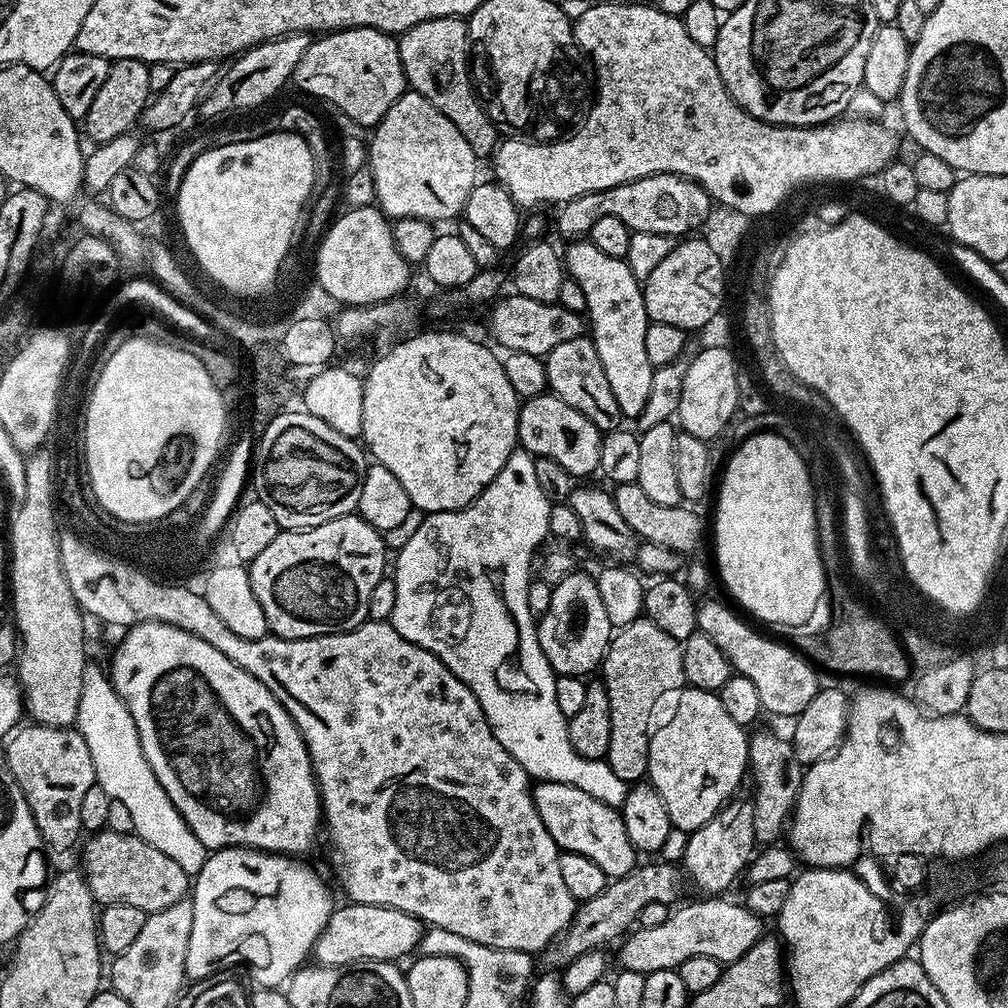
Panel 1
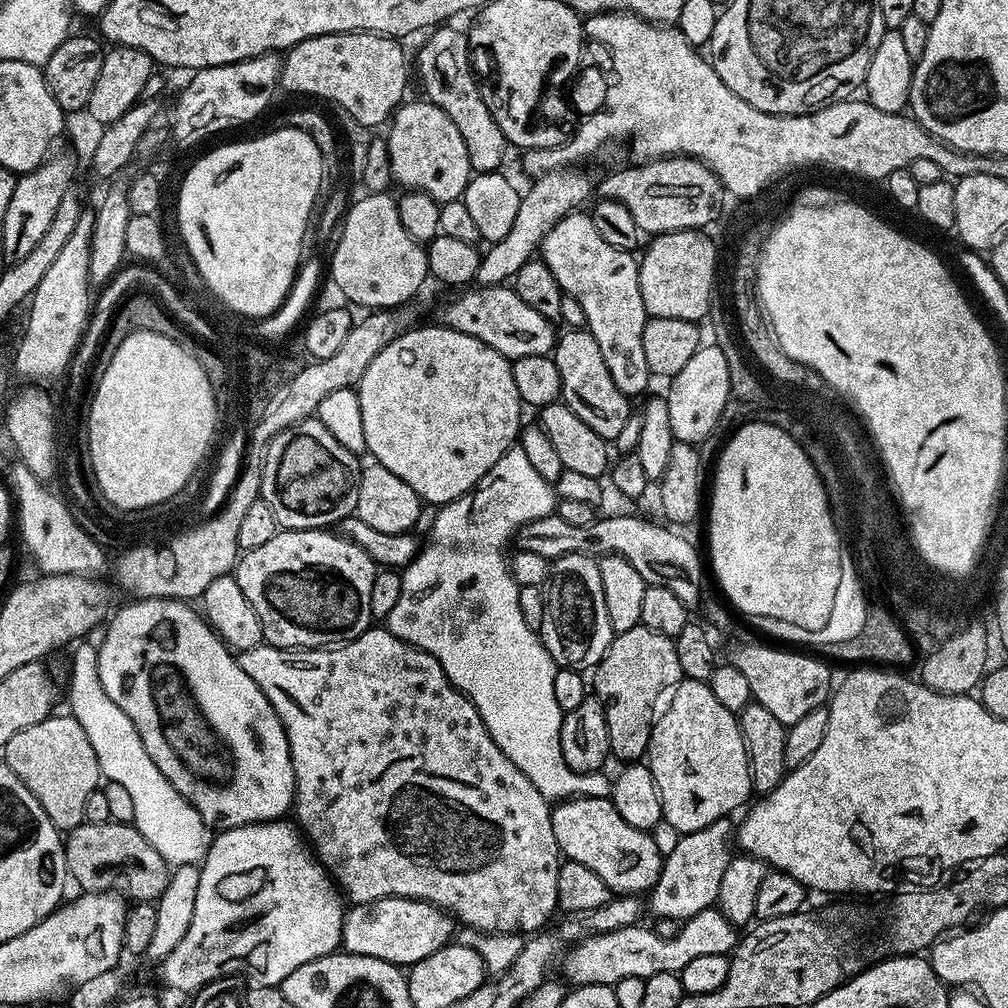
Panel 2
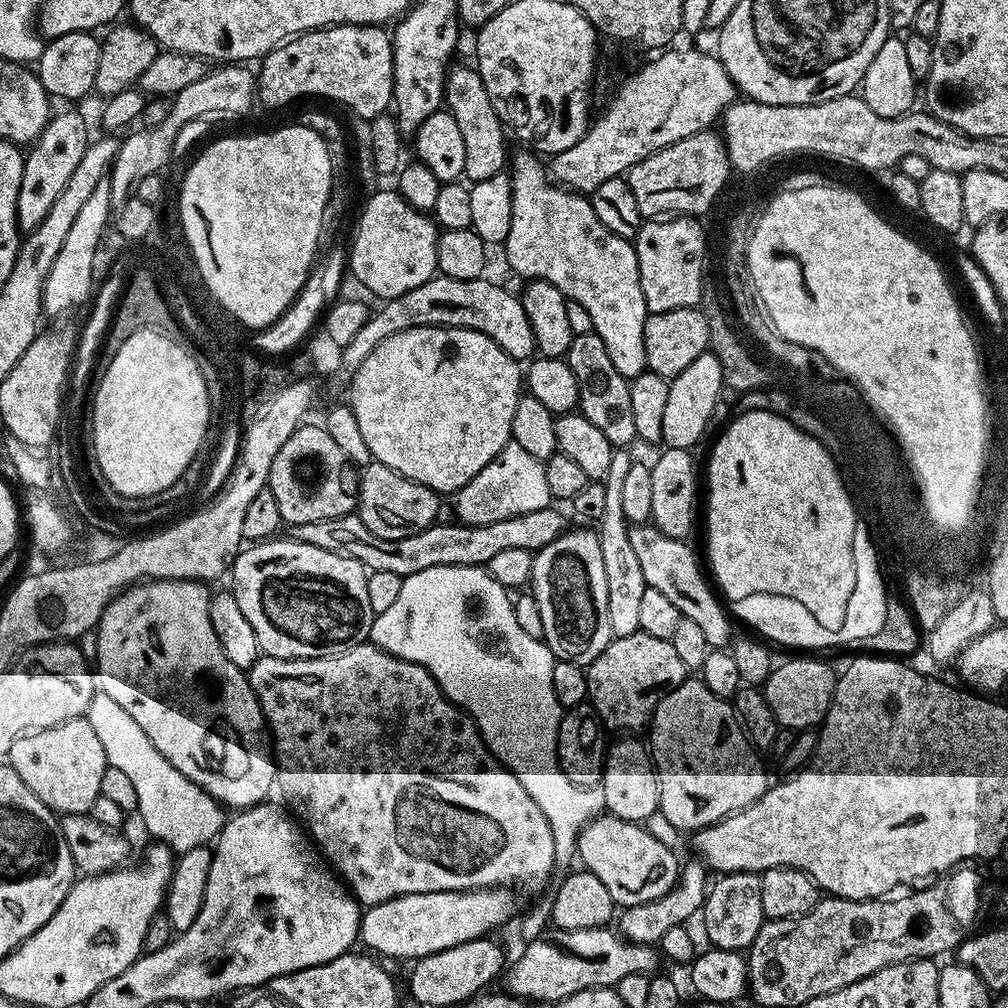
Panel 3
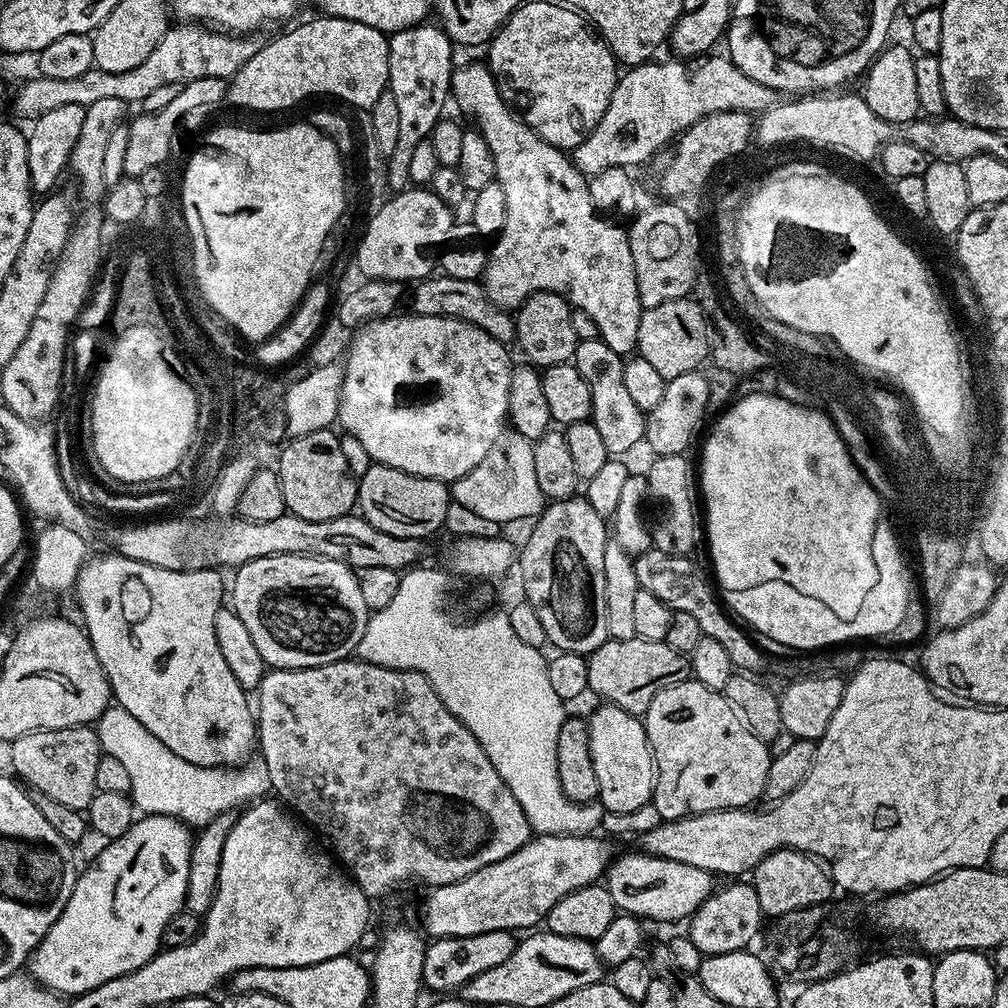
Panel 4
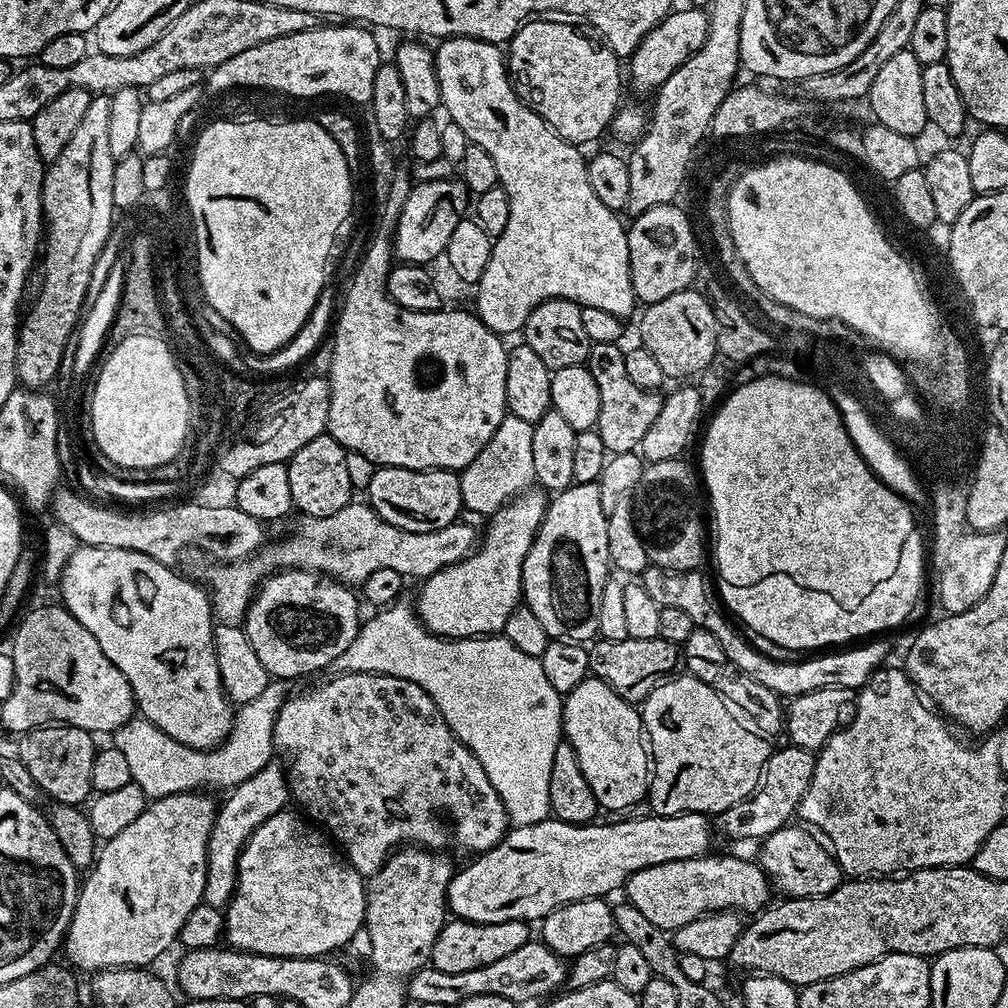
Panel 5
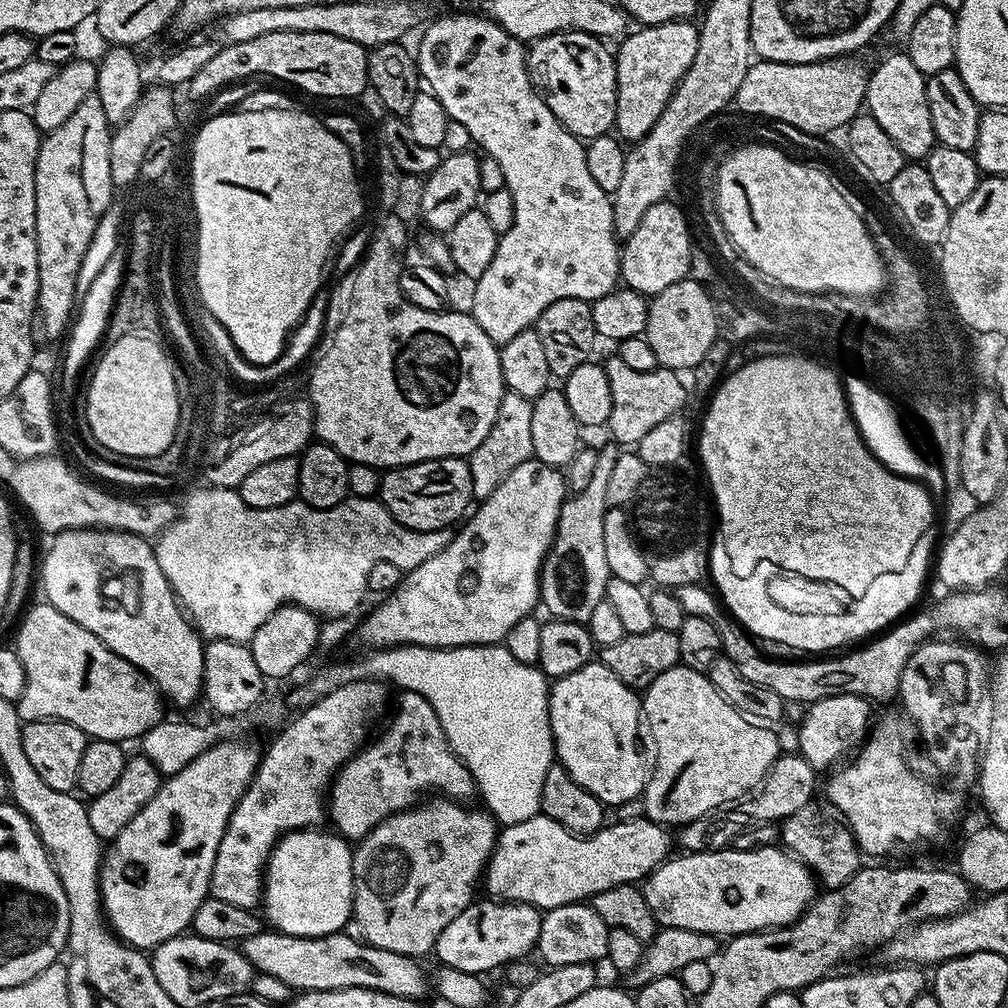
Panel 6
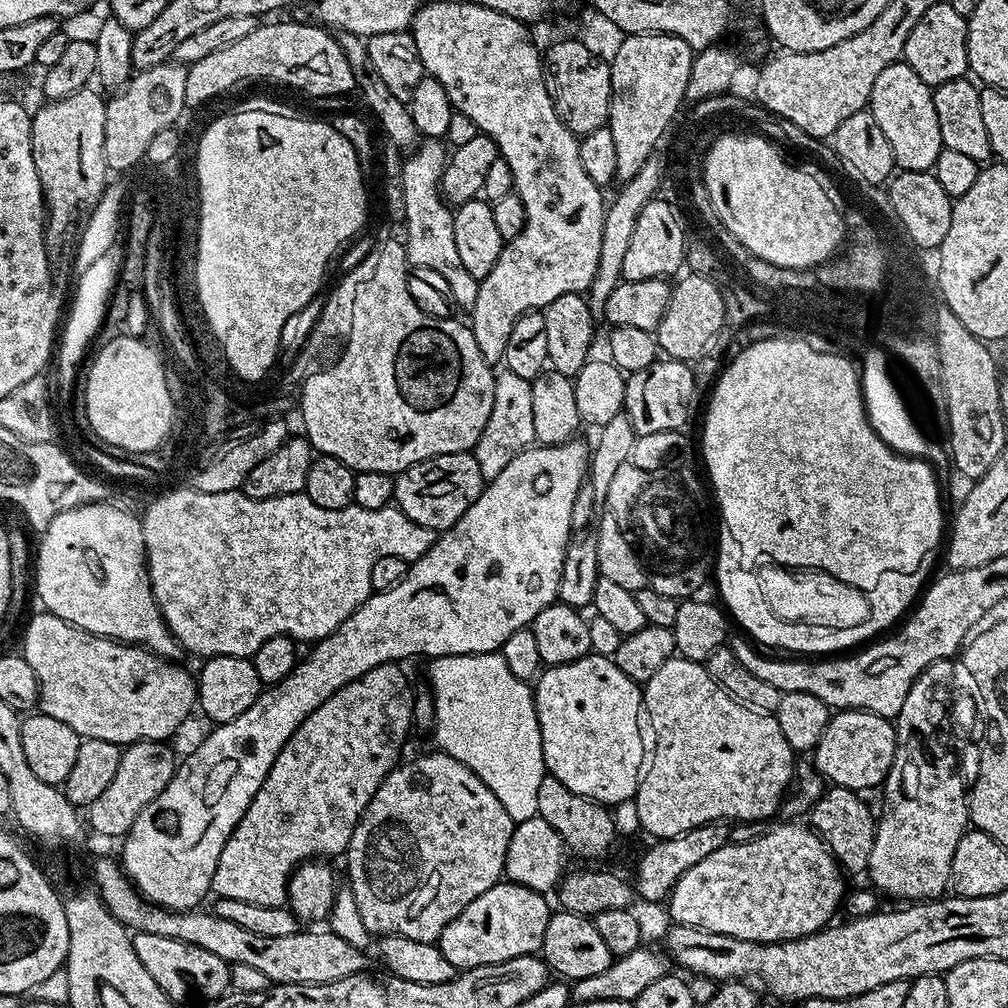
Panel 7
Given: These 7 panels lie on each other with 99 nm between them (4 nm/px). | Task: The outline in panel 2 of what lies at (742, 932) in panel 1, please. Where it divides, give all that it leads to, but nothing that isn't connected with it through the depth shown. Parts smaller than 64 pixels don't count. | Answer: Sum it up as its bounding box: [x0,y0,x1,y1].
[562,906,738,986]

